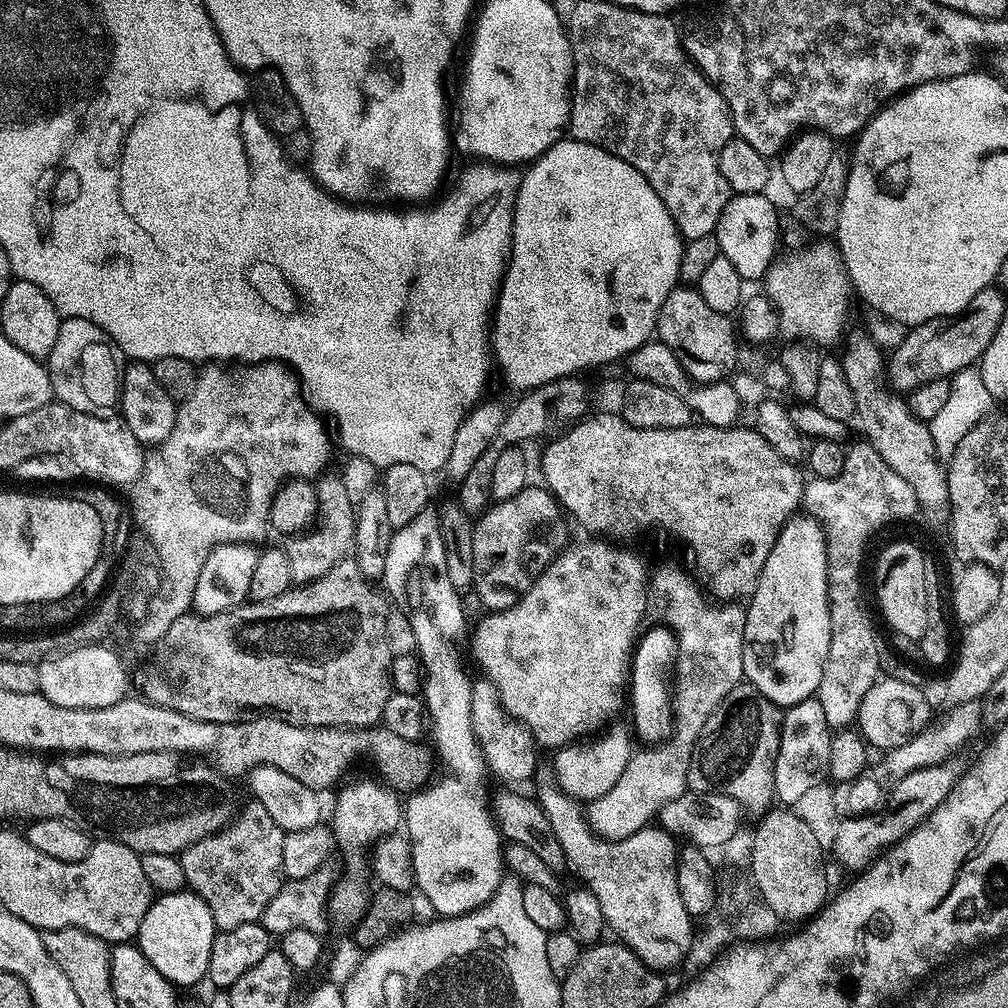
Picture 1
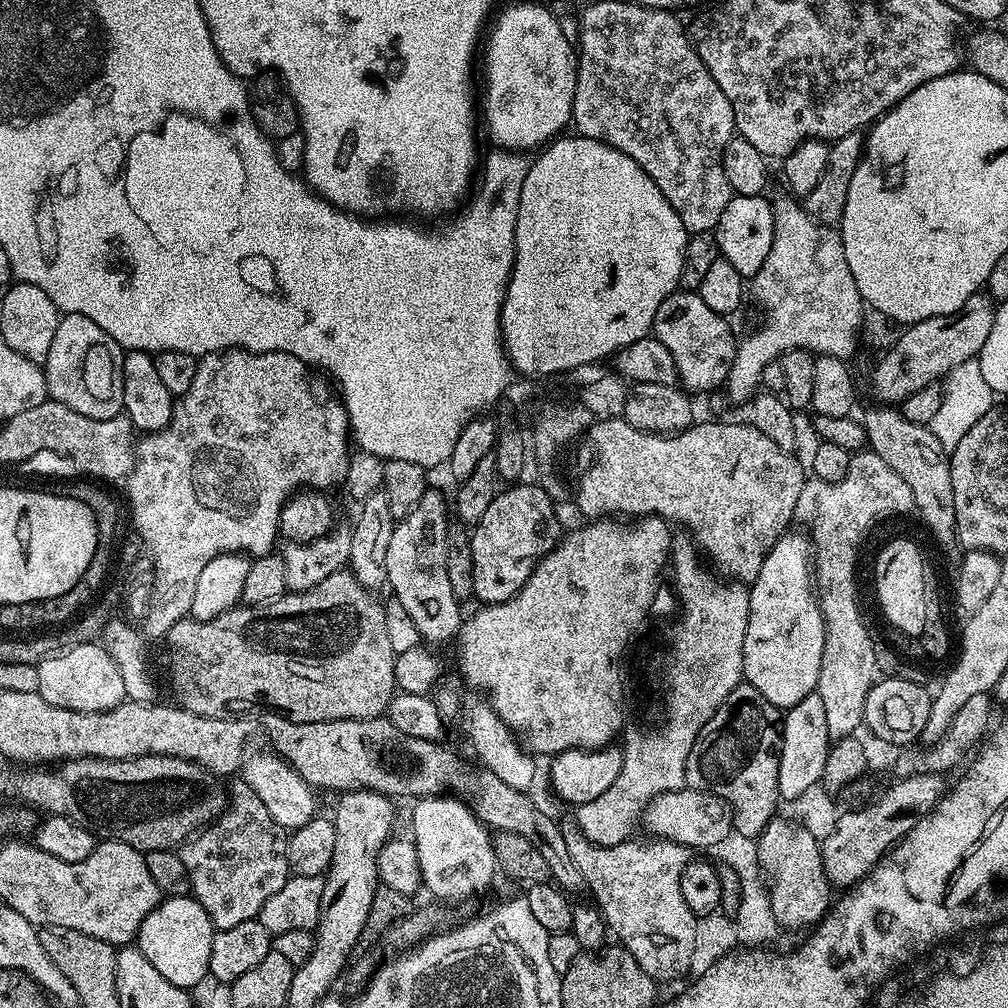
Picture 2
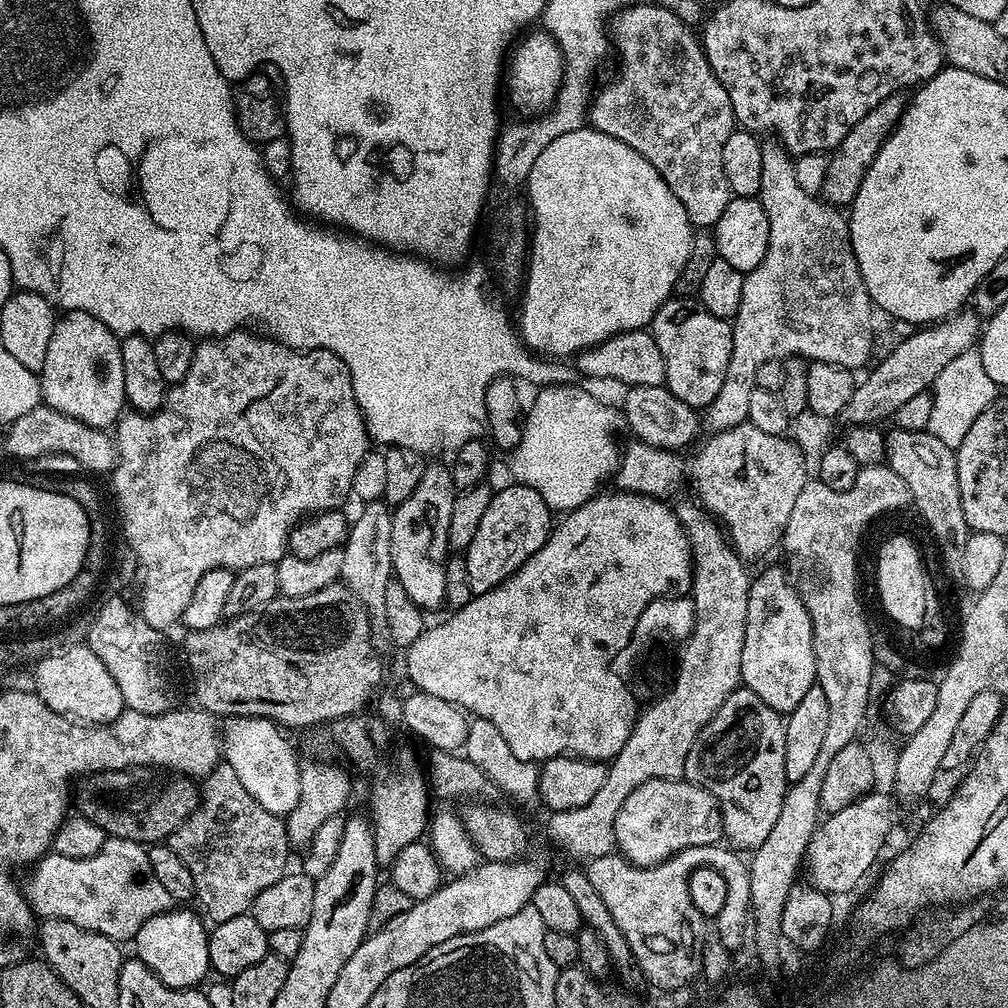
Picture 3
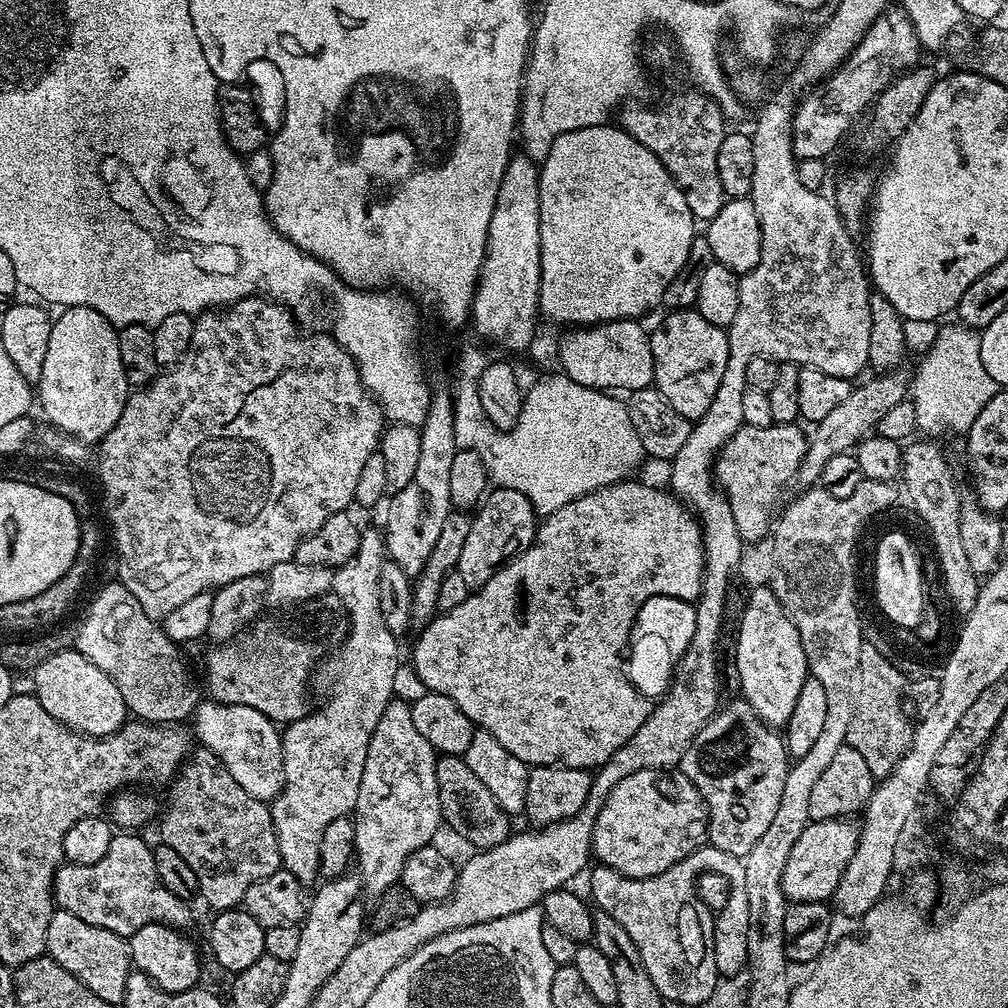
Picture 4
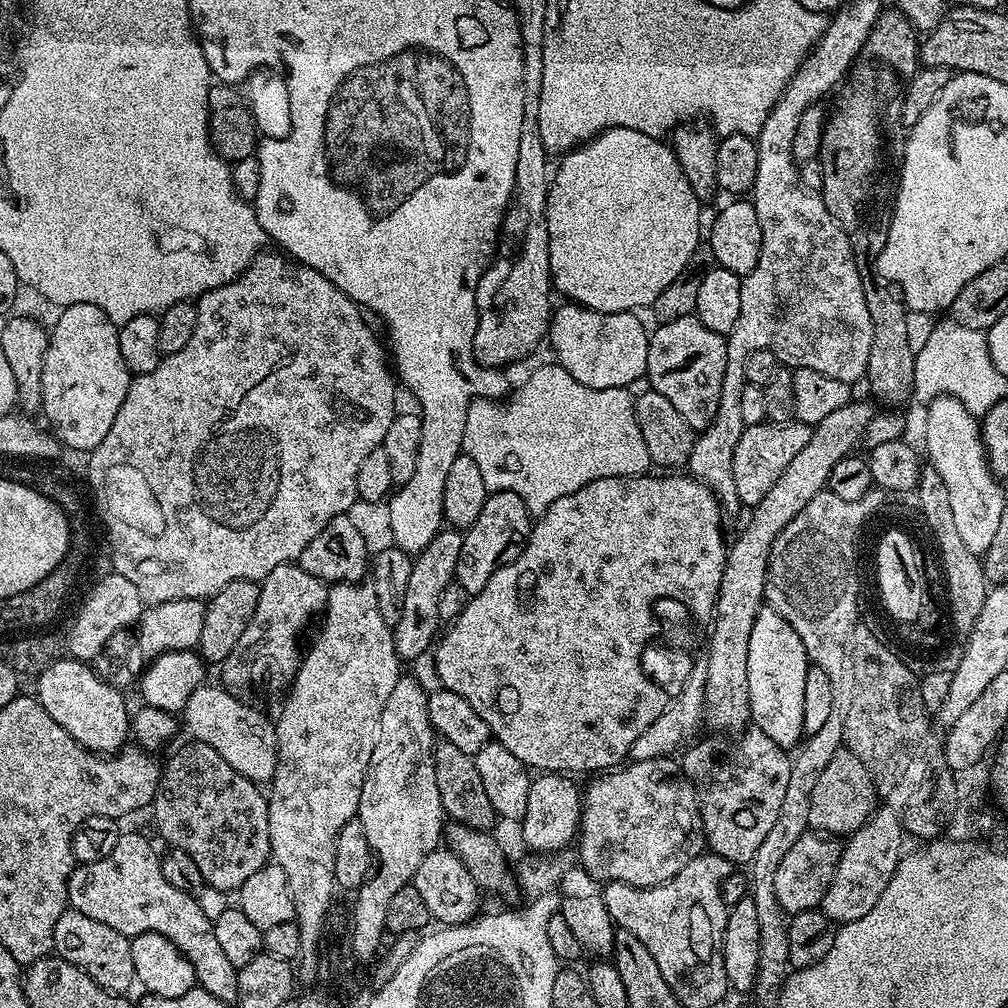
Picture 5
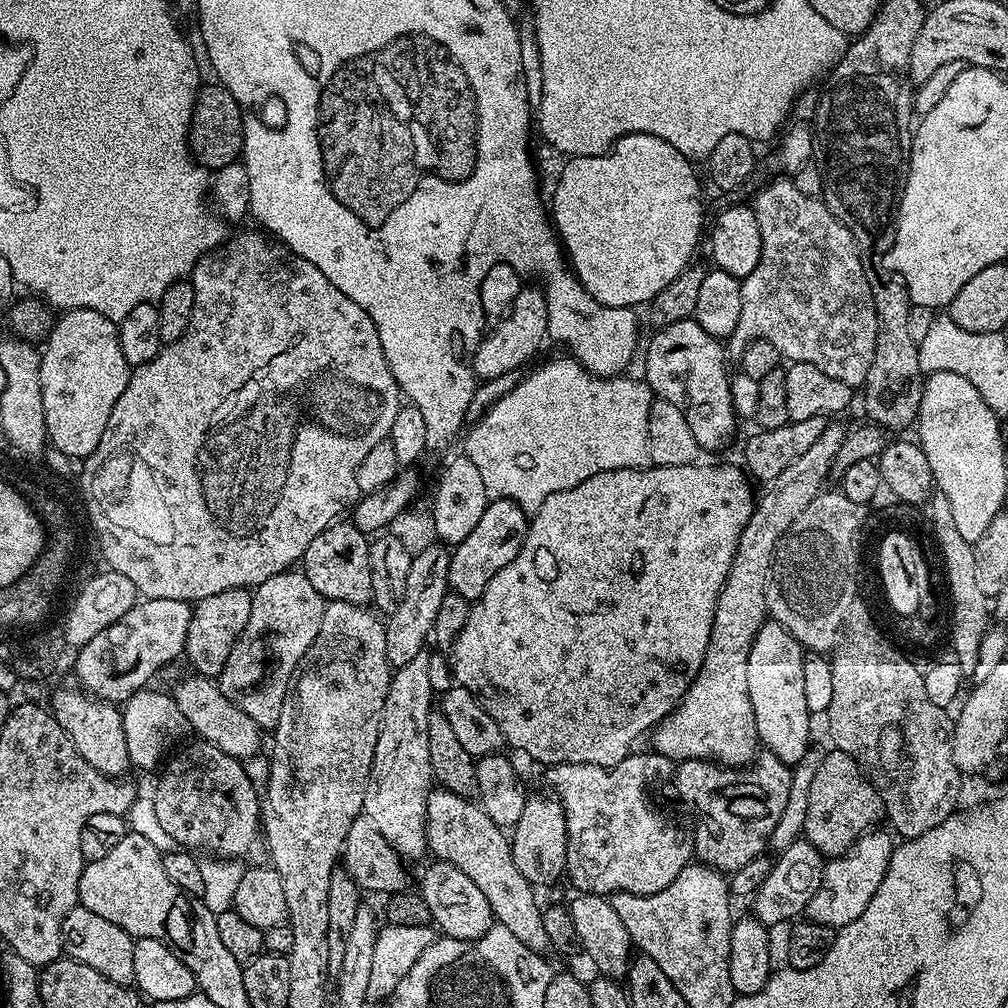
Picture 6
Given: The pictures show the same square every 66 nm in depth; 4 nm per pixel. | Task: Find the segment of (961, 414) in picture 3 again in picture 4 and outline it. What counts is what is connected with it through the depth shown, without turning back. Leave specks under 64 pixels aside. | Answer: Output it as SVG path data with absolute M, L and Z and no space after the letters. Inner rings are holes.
M963 326L956 328L944 328L936 336L936 341L928 348L928 353L920 360L920 366L910 380L910 398L914 402L915 413L918 414L917 429L925 437L940 438L944 428L952 432L967 433L968 427L978 418L982 406L994 398L998 386L990 374L986 374L986 366L982 366L982 354L980 353L980 337L973 329Z

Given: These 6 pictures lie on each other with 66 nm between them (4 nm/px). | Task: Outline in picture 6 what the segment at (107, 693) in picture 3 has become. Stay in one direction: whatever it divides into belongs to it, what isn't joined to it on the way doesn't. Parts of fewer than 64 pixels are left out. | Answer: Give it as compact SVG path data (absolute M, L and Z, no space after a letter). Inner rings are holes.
M76 686L60 689L52 700L51 711L74 742L78 754L82 754L82 758L86 758L86 762L90 762L94 770L113 778L123 777L123 772L129 771L130 761L126 750L126 730L121 709L106 700L85 694Z

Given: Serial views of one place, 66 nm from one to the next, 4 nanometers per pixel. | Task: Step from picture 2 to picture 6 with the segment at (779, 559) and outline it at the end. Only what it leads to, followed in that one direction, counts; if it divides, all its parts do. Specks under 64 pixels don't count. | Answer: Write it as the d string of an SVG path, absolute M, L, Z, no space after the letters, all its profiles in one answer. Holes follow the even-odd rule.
M769 619L761 626L750 650L750 702L754 706L756 733L760 736L761 745L789 766L795 766L808 753L808 739L812 736L814 716L806 706L806 689L802 682L804 654L805 649L774 619Z

